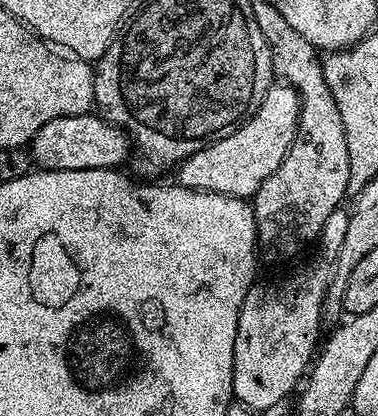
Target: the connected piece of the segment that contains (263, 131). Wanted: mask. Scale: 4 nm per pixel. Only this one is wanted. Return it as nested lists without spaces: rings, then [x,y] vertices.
[[[284,82],[270,83],[263,102],[257,107],[257,113],[246,124],[235,130],[235,134],[222,140],[214,140],[212,144],[208,144],[191,157],[192,163],[197,163],[196,187],[202,192],[224,192],[231,196],[252,198],[259,190],[259,186],[263,186],[263,182],[271,178],[275,170],[279,170],[287,150],[293,145],[293,139],[297,137],[301,123],[301,105],[301,98],[297,95],[296,88]]]

